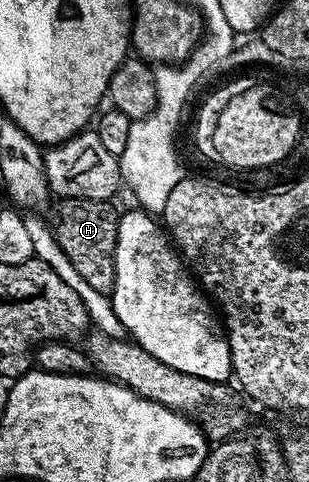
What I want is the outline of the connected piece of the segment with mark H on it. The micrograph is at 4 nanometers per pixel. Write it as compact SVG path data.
M61 199L56 208L56 224L54 222L54 233L58 246L65 252L78 274L86 280L87 285L105 294L111 293L114 286L114 250L118 238L118 222L120 216L111 207L107 200L66 200Z

